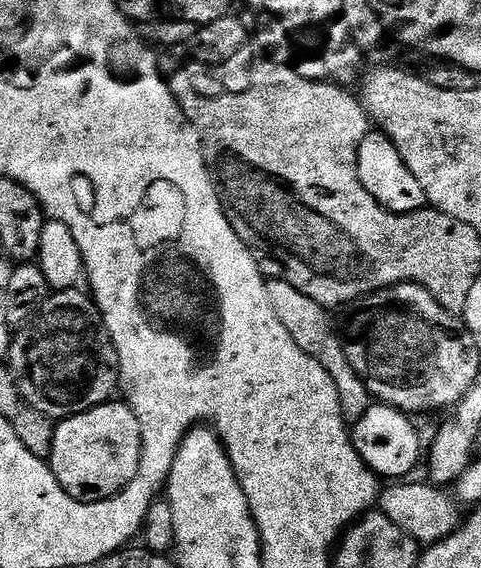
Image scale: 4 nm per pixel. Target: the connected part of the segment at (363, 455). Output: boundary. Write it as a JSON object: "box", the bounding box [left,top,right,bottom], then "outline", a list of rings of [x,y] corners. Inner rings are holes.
{"box":[351,405,423,481],"outline":[[[370,405],[363,417],[359,418],[357,423],[352,424],[351,438],[353,448],[359,453],[361,460],[370,467],[375,474],[385,481],[401,481],[409,475],[417,467],[417,462],[422,462],[423,447],[421,451],[421,435],[417,432],[417,427],[412,423],[410,416],[404,411],[399,411],[395,407],[388,405]]]}

